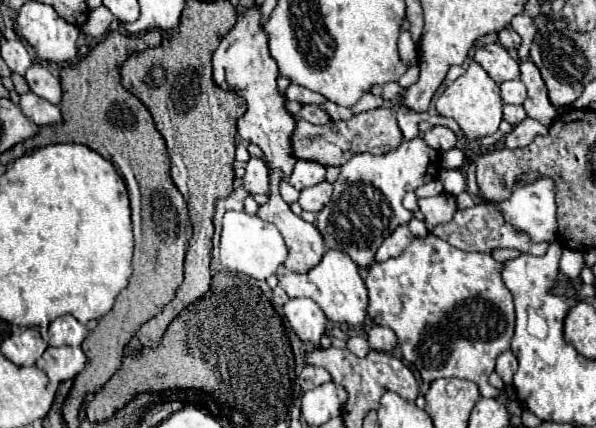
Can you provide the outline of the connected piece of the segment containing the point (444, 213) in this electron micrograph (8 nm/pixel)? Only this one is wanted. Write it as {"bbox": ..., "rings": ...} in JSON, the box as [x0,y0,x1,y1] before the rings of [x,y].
{"bbox":[418,193,458,229],"rings":[[[440,193],[436,197],[428,197],[428,199],[418,199],[420,211],[426,215],[426,227],[432,229],[434,225],[447,223],[450,217],[454,217],[454,213],[458,211],[456,205],[456,197],[450,193]]]}

